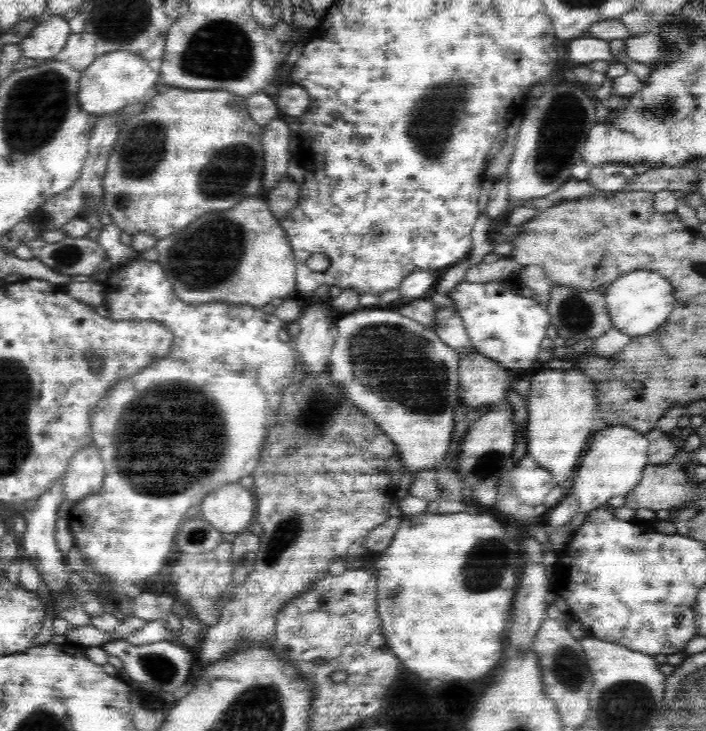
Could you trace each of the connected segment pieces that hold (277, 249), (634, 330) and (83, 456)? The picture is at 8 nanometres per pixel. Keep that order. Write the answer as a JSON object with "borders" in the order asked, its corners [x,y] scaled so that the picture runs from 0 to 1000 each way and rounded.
{"borders":[[[[375,267],[351,268],[329,282],[323,290],[288,293],[258,317],[238,323],[221,334],[227,347],[224,358],[245,391],[252,408],[263,416],[292,416],[317,413],[347,416],[368,421],[382,415],[385,408],[416,405],[419,394],[419,353],[411,337],[405,316],[395,300],[388,298]]],[[[924,369],[884,373],[868,383],[856,402],[865,446],[894,461],[912,460],[938,446],[949,432],[958,413],[949,384]]],[[[132,609],[113,613],[96,635],[88,655],[93,683],[110,687],[139,674],[150,653],[150,640],[137,613]]]]}

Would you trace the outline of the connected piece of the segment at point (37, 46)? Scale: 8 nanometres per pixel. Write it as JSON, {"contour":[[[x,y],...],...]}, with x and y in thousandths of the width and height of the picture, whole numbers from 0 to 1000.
{"contour":[[[64,22],[27,59],[33,77],[51,83],[76,82],[93,63],[99,44],[89,22]]]}

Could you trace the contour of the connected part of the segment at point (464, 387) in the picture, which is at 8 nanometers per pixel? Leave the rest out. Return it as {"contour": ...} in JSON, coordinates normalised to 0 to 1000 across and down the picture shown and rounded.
{"contour":[[[673,479],[650,487],[650,551],[663,554],[666,560],[708,554],[717,536],[728,527],[725,514],[734,506],[717,503]]]}

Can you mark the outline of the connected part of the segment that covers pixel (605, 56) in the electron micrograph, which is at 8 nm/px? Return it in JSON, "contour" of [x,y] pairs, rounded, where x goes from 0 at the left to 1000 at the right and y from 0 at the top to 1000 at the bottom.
{"contour":[[[816,51],[805,59],[805,82],[812,88],[831,89],[841,83],[868,85],[858,55],[844,51]]]}

